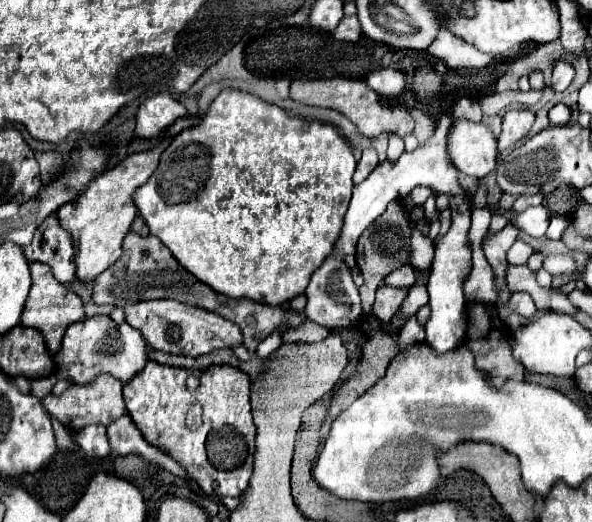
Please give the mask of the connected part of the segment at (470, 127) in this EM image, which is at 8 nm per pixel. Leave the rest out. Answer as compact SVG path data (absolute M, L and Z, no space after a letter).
M459 119L449 135L449 155L461 173L483 179L495 171L497 137L485 123Z

